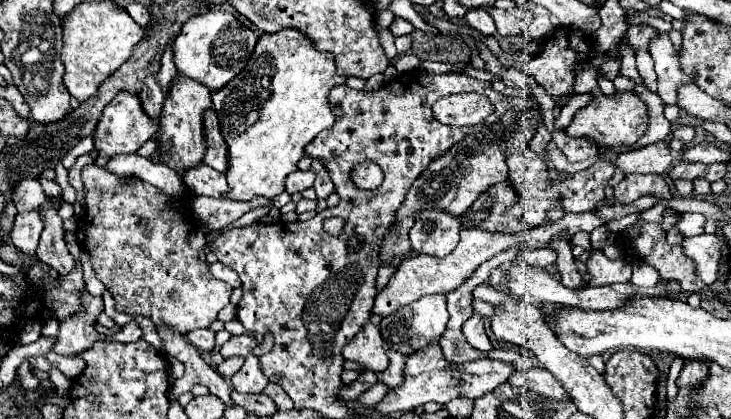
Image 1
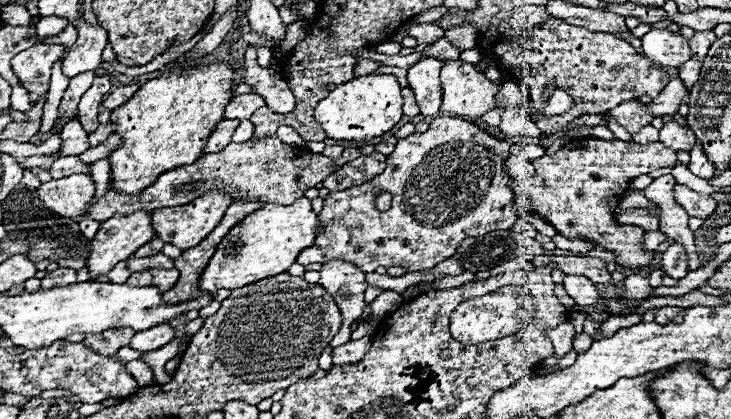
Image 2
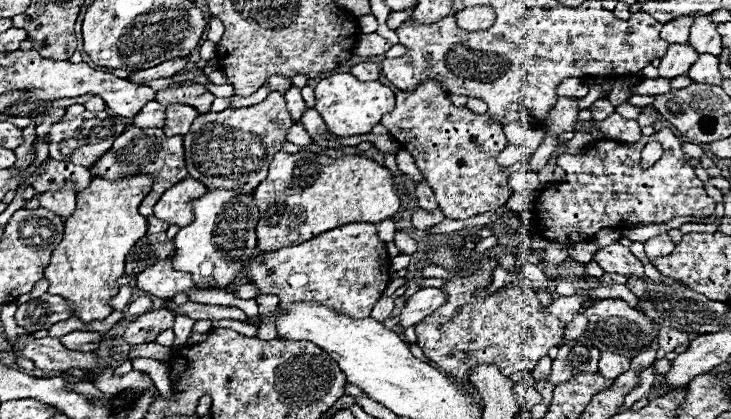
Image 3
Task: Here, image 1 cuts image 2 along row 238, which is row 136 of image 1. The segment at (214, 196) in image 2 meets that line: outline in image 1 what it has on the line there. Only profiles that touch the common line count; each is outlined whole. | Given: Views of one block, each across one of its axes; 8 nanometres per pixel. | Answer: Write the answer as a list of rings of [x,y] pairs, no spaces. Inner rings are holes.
[[[172,80],[172,90],[164,102],[162,118],[160,118],[160,128],[162,128],[162,154],[160,160],[176,170],[180,176],[186,168],[200,164],[204,156],[204,128],[202,128],[202,116],[204,110],[212,108],[212,100],[208,90],[200,90],[196,82],[174,82]]]

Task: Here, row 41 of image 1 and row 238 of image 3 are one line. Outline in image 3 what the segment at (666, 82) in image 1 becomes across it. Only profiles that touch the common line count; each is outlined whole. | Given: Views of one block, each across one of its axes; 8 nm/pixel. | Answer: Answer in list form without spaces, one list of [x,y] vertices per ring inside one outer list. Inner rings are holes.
[[[660,234],[660,236],[652,238],[652,240],[648,240],[644,246],[646,246],[646,254],[648,254],[650,260],[662,258],[662,256],[668,256],[668,254],[674,252],[674,244],[672,244],[668,234]]]

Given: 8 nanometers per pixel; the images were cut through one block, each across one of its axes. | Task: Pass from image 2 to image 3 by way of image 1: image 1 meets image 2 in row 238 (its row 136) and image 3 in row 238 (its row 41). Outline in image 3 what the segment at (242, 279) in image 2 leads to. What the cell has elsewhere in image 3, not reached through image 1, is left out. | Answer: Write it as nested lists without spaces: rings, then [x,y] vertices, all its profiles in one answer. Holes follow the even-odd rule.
[[[280,150],[270,164],[268,178],[260,182],[254,194],[260,206],[260,220],[256,226],[260,252],[280,250],[284,246],[296,246],[316,234],[322,234],[324,230],[332,230],[336,226],[350,224],[350,222],[382,222],[398,214],[402,204],[400,200],[396,200],[396,188],[388,168],[376,164],[374,160],[366,156],[330,158],[324,154],[312,154],[312,152],[288,154]]]

